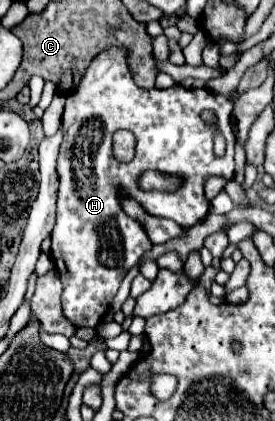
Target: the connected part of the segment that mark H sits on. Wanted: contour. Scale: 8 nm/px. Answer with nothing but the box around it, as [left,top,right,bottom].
[52,46,235,328]

